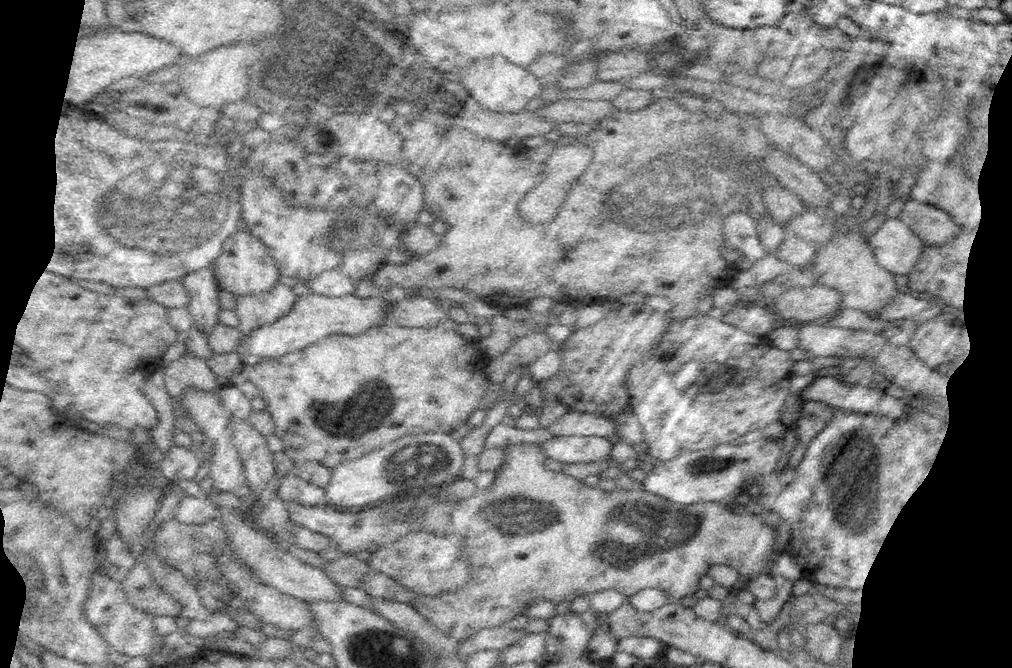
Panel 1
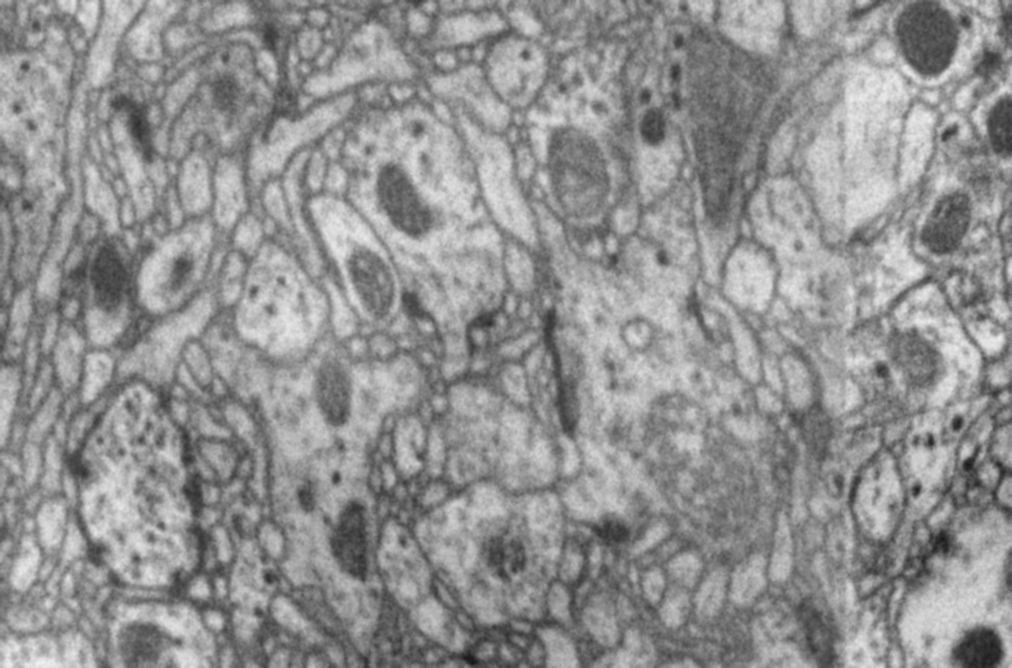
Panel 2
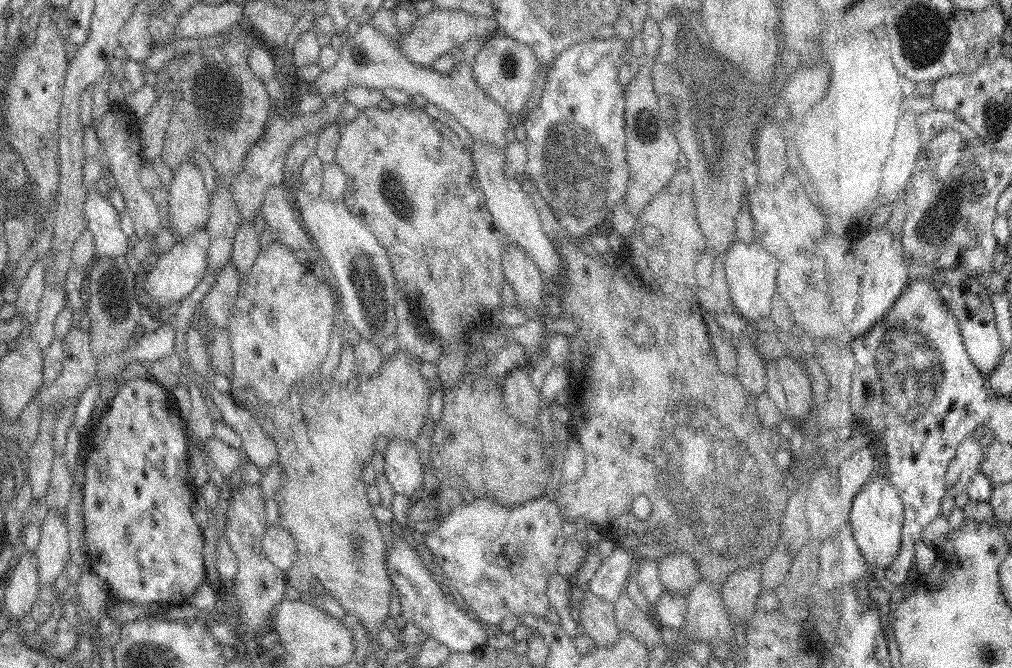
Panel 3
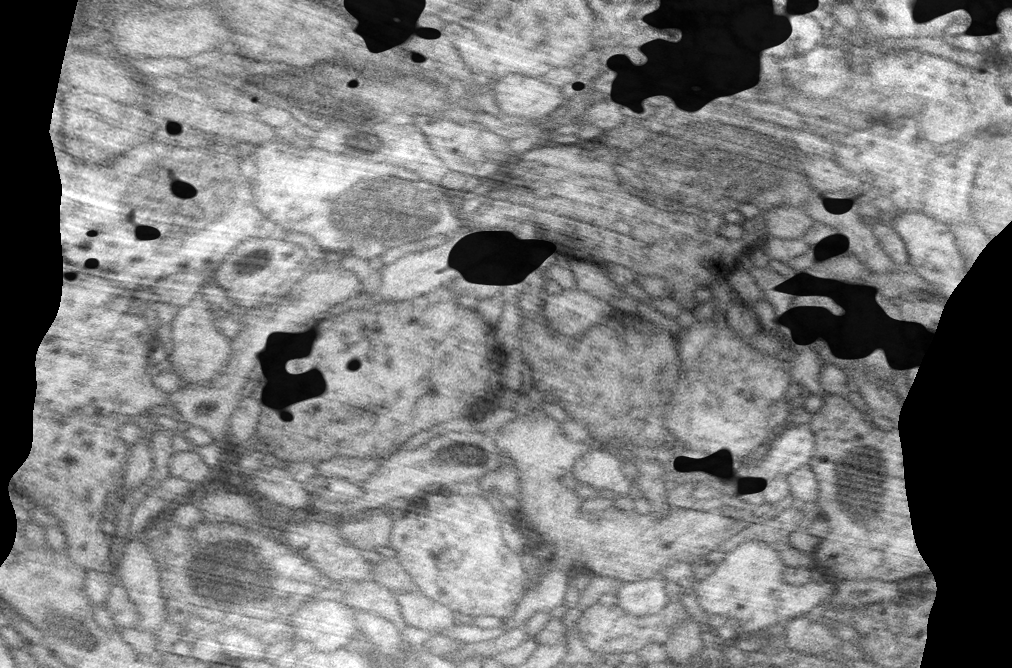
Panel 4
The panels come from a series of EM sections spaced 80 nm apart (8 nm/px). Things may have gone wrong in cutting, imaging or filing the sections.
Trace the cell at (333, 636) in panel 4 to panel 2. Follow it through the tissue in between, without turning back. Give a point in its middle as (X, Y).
(194, 181)

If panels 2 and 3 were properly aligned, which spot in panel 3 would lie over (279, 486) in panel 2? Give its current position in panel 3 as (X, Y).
(280, 493)

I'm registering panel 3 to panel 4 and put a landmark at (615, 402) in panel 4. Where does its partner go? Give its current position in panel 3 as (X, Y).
(465, 467)

